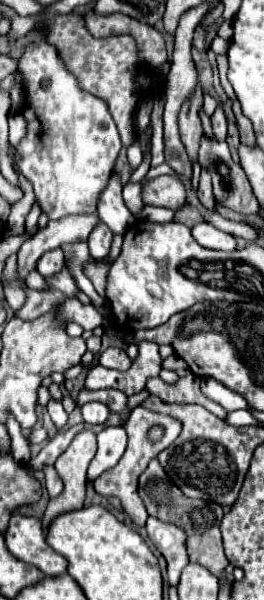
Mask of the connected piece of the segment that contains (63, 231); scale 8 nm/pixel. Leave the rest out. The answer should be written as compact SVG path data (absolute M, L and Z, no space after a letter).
M92 213L90 217L62 217L62 221L48 221L44 229L40 229L22 243L18 251L20 277L26 279L28 271L36 267L36 261L42 253L62 247L66 243L84 241L98 223L98 213Z

